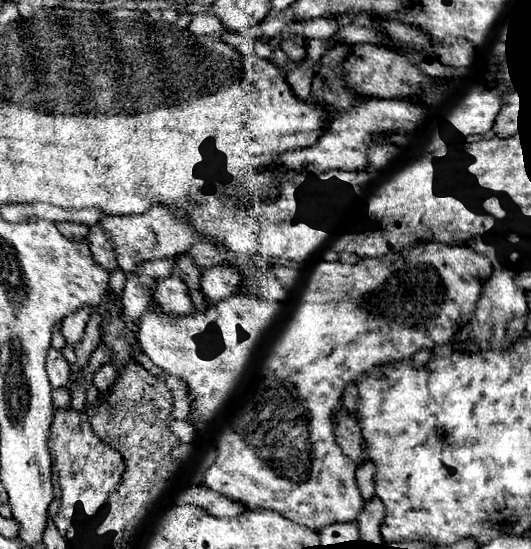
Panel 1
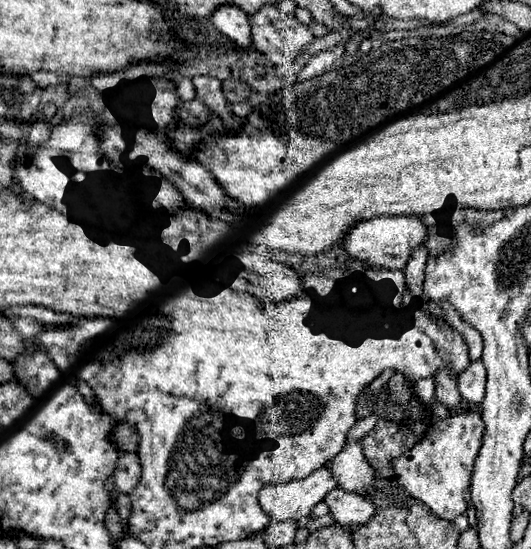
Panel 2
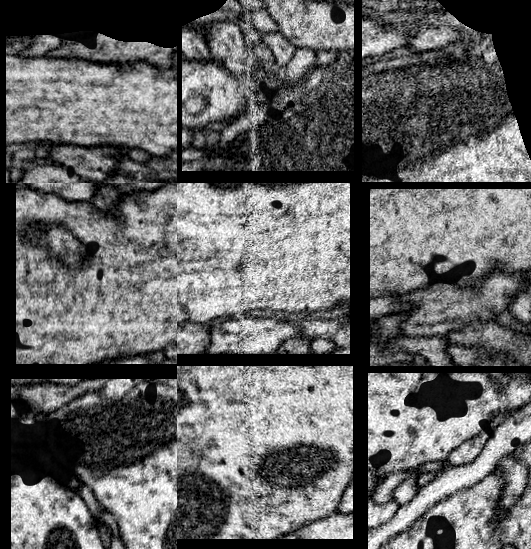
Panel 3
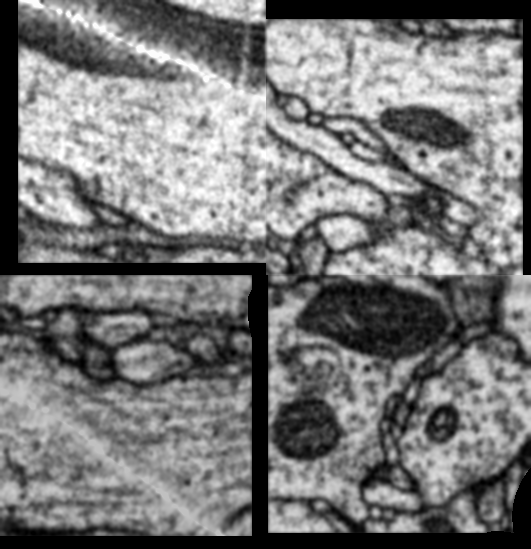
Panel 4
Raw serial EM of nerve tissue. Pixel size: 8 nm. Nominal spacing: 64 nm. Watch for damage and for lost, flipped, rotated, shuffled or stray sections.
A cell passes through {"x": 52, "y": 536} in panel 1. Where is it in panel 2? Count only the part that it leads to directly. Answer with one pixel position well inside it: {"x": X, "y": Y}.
{"x": 468, "y": 545}

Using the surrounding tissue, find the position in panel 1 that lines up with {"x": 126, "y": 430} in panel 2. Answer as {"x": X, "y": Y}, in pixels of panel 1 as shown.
{"x": 363, "y": 403}

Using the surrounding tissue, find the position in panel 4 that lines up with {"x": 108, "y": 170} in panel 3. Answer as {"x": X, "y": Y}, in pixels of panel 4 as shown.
{"x": 78, "y": 334}

